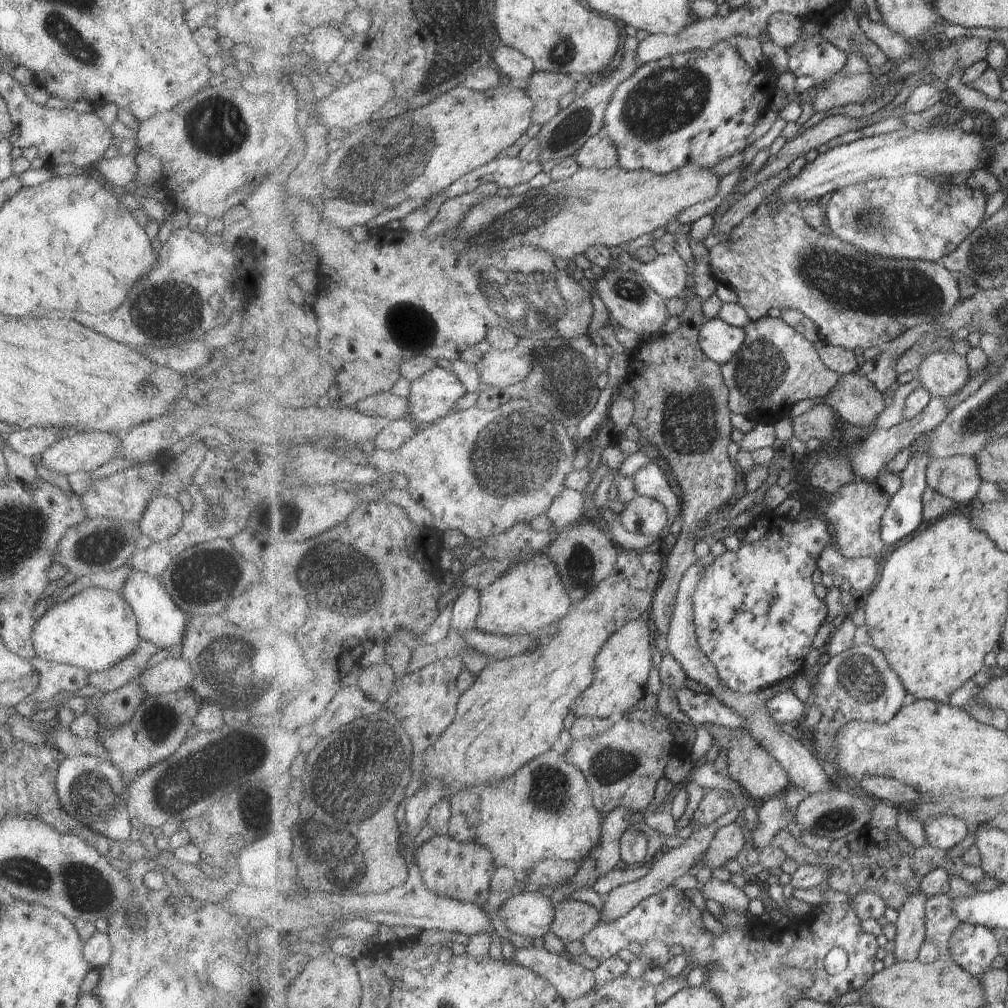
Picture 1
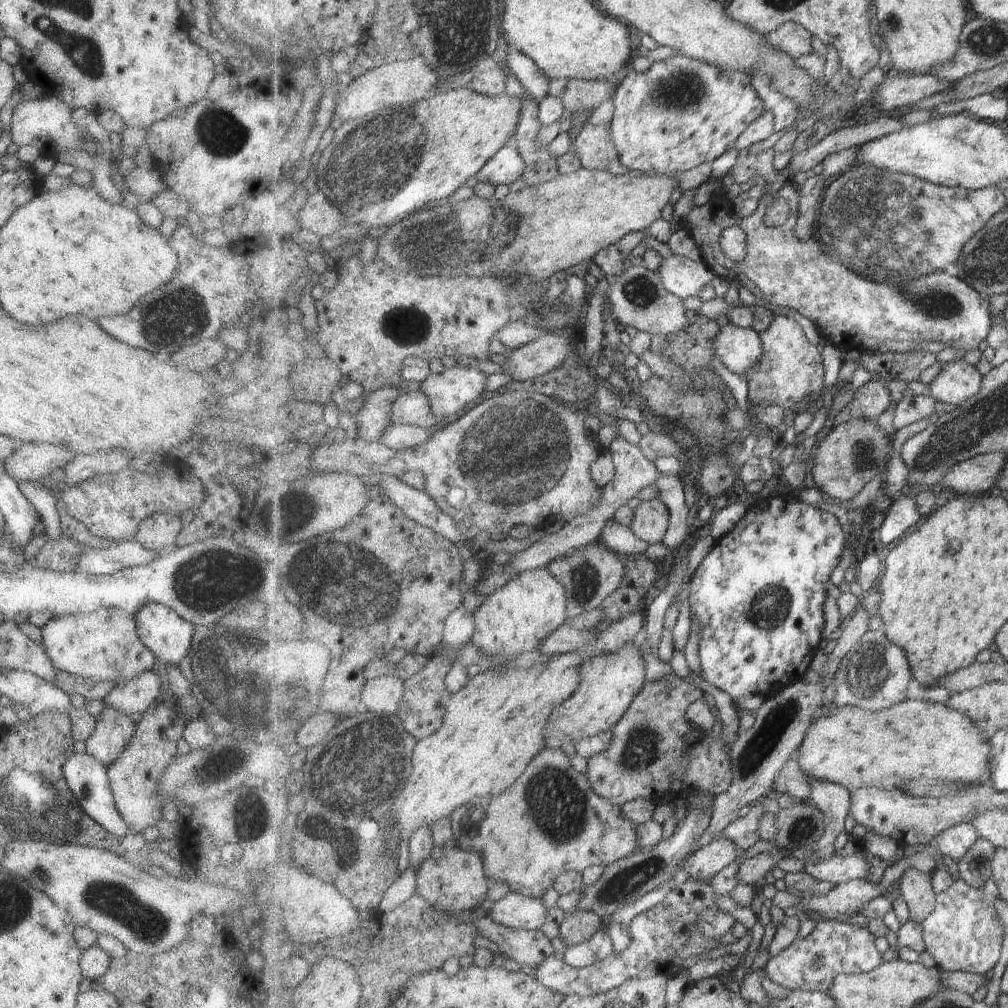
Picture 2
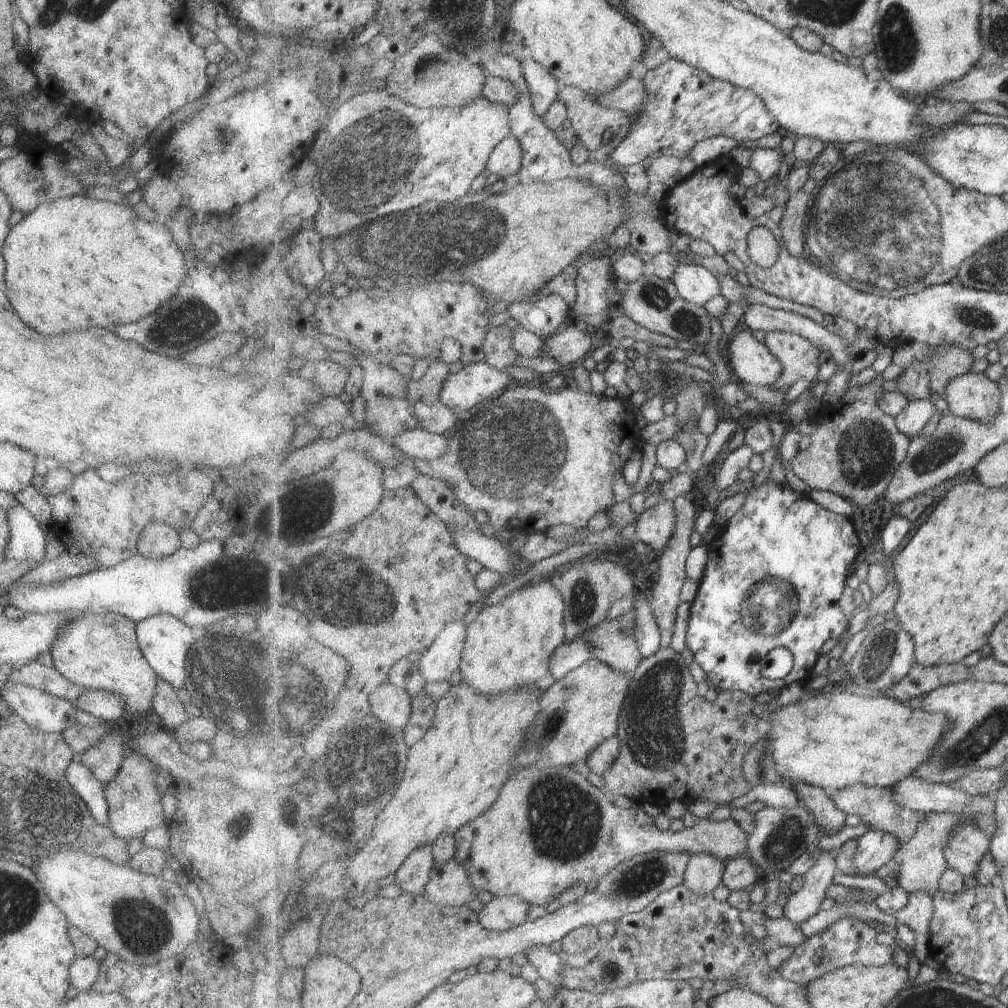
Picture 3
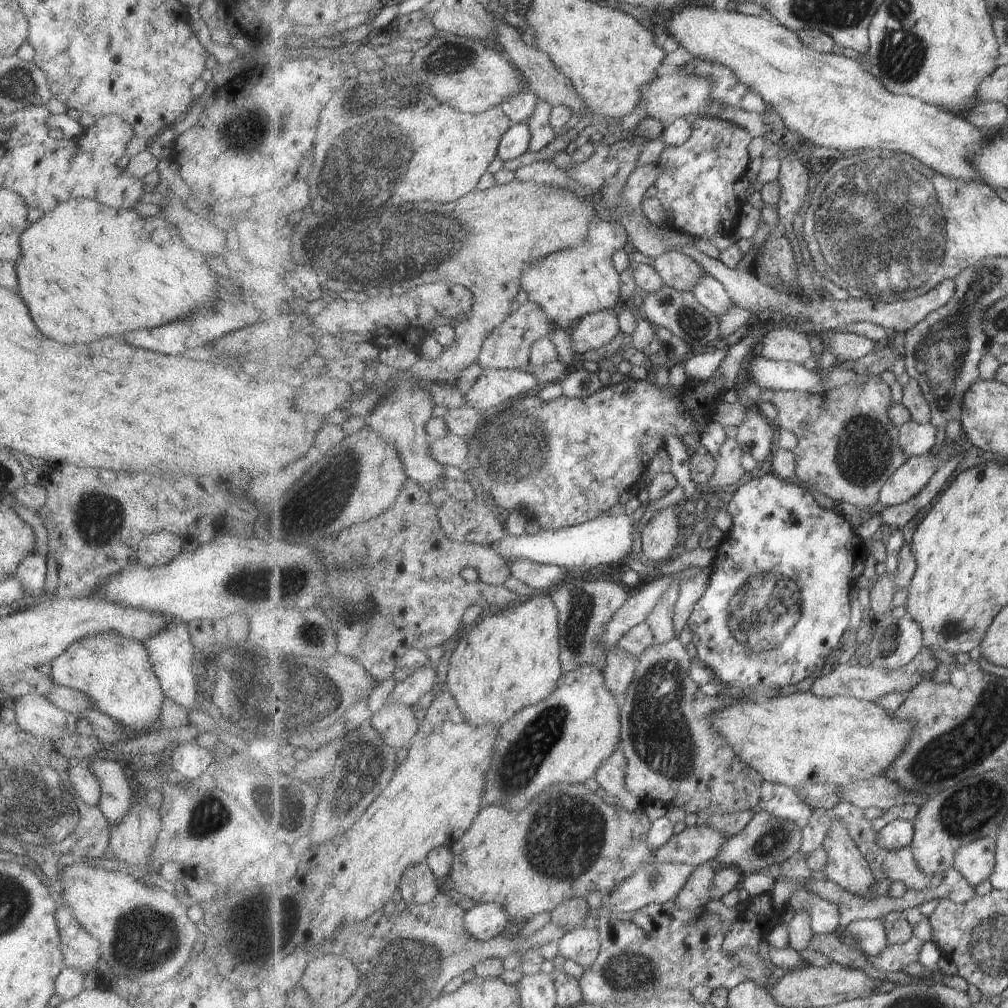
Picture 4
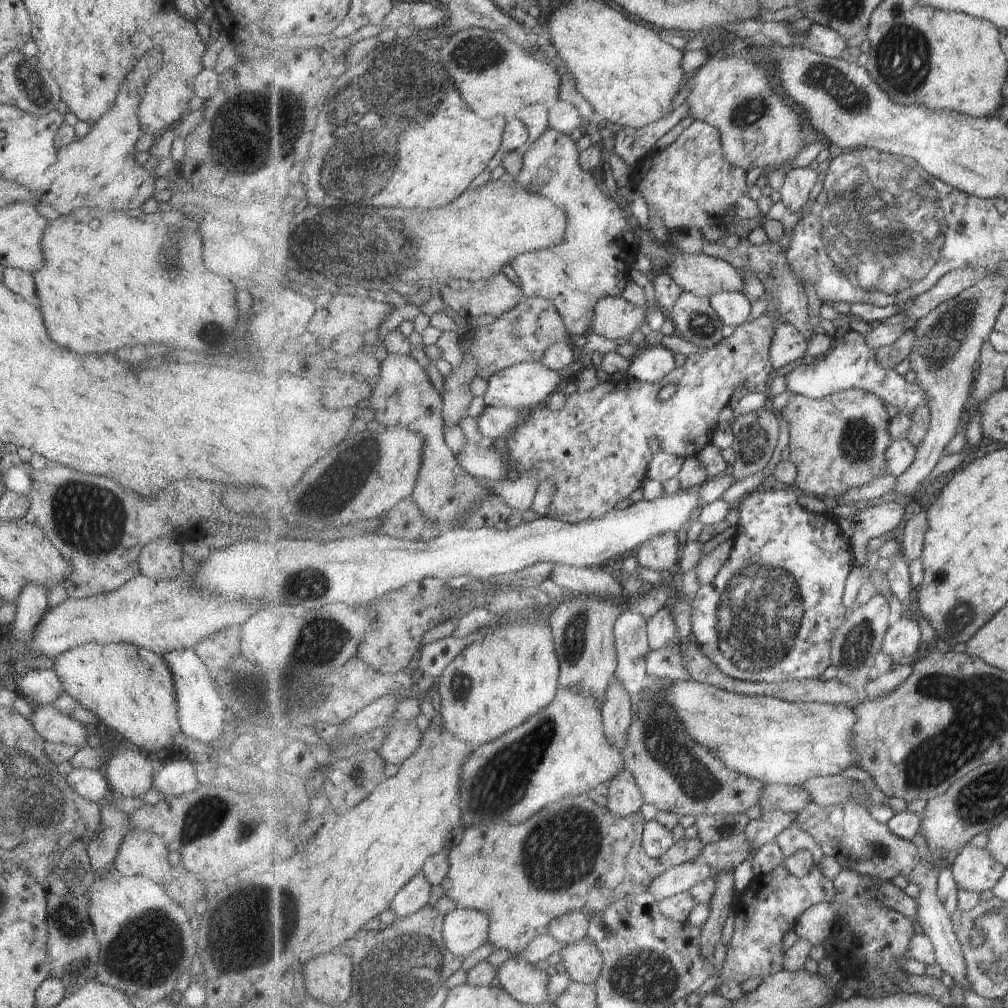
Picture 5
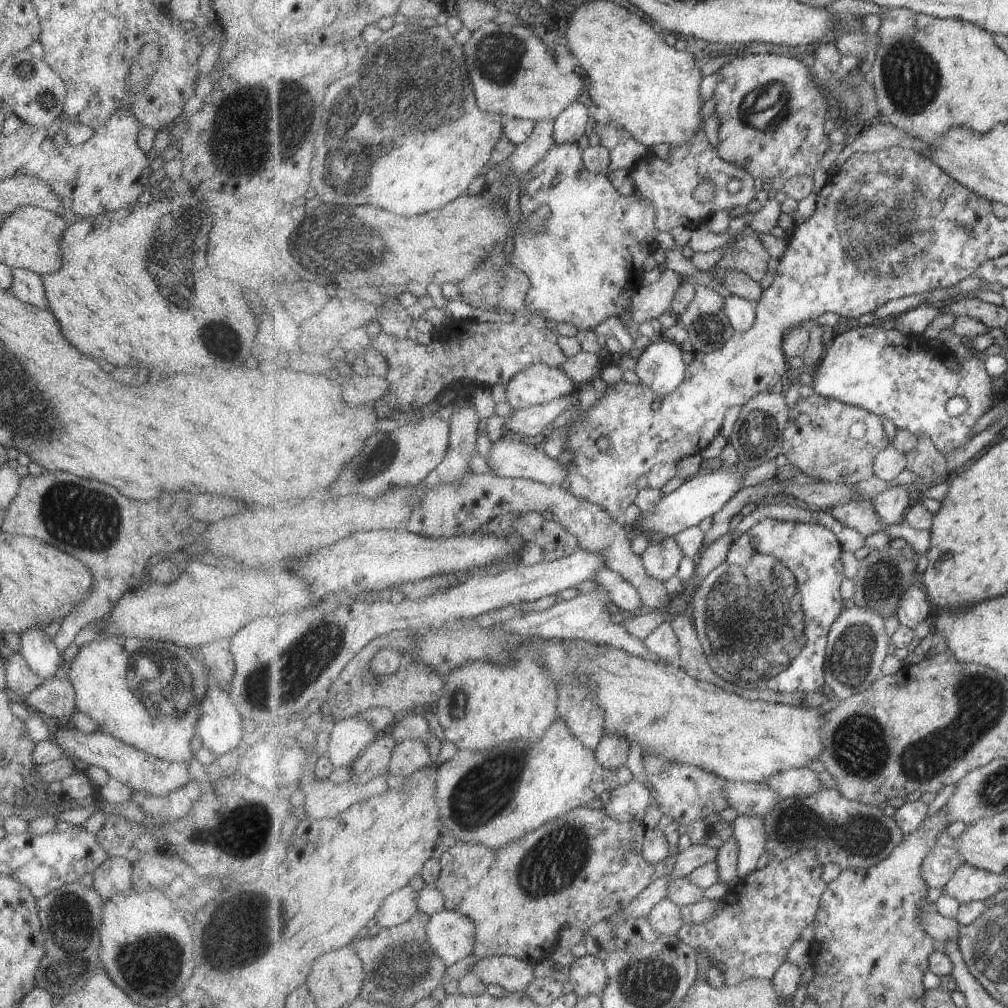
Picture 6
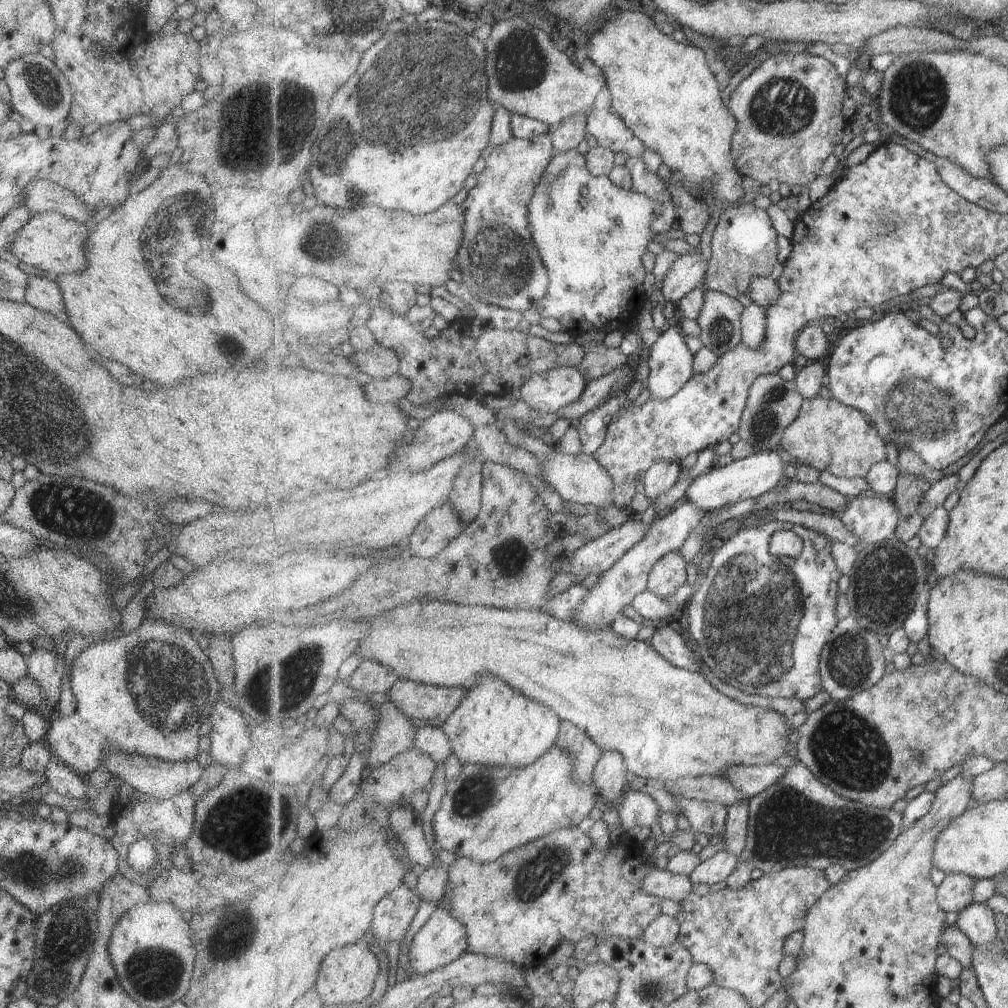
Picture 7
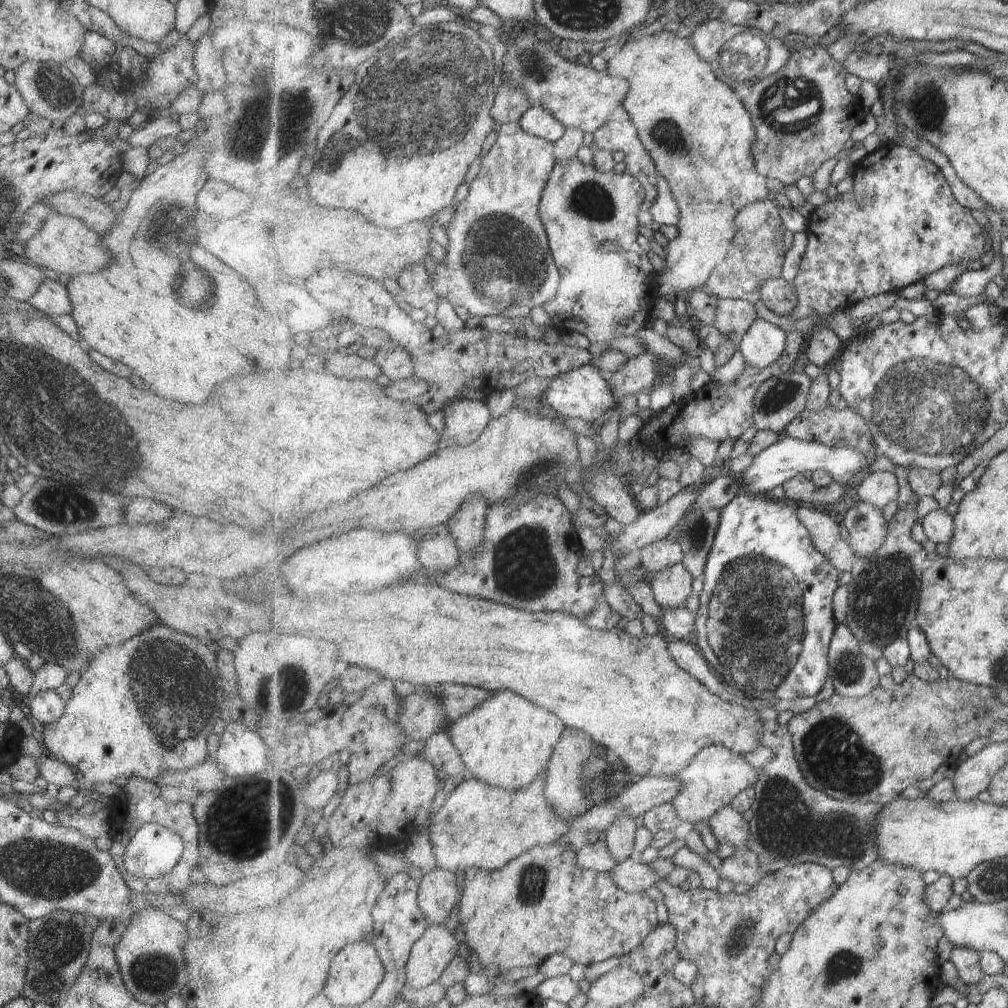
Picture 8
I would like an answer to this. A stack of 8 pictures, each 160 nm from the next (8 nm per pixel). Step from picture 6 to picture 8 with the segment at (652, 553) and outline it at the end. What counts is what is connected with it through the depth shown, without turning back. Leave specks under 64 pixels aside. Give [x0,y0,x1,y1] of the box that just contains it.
[649,563,693,609]

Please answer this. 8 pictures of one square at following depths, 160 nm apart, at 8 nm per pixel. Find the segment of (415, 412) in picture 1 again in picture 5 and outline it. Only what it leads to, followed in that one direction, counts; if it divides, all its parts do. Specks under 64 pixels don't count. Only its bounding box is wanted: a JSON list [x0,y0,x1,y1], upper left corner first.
[483,361,564,409]

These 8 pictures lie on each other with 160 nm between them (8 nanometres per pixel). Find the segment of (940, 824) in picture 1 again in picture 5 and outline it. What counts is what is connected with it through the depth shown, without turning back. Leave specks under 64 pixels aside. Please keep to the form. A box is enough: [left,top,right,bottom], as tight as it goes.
[950,848,1004,892]

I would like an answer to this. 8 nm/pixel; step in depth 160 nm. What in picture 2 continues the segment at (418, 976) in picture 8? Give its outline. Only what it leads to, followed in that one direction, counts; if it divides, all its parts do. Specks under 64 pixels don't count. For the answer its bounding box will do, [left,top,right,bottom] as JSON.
[490,893,547,931]

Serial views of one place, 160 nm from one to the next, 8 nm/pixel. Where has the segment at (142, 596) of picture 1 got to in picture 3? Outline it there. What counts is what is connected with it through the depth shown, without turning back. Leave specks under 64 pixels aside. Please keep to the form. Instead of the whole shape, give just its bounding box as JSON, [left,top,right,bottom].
[135,613,199,699]

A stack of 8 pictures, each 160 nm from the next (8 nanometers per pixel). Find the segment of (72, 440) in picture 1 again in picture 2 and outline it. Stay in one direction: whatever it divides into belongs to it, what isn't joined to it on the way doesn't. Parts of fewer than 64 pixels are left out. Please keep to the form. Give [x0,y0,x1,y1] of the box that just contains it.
[1,443,74,482]

